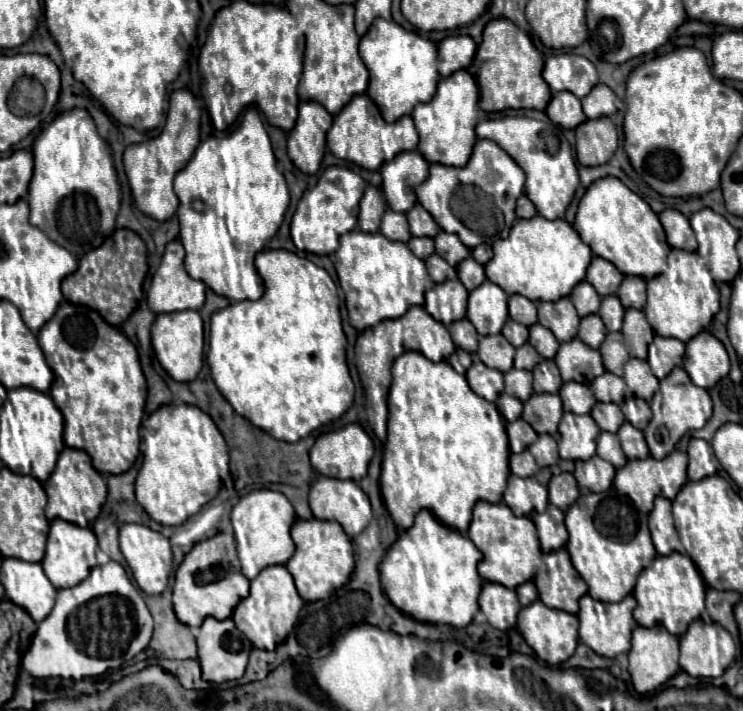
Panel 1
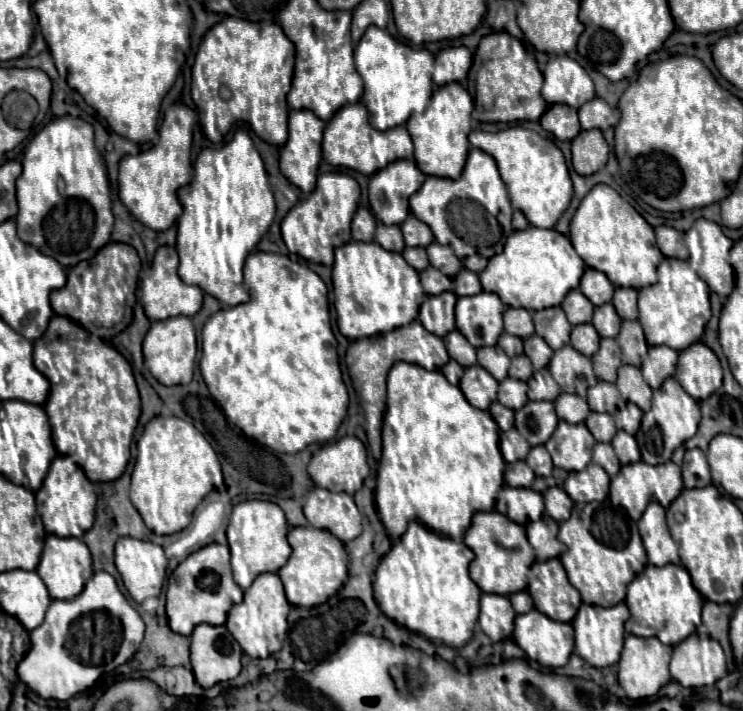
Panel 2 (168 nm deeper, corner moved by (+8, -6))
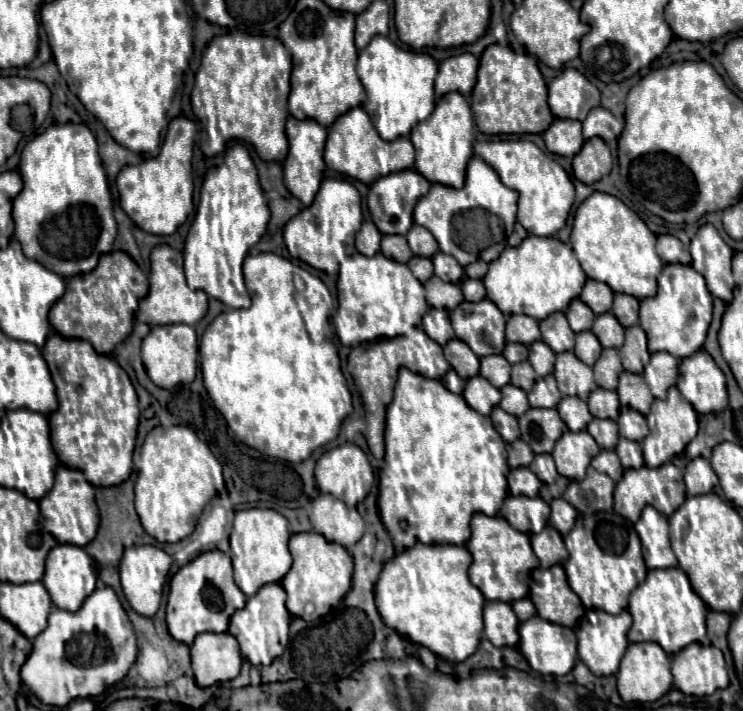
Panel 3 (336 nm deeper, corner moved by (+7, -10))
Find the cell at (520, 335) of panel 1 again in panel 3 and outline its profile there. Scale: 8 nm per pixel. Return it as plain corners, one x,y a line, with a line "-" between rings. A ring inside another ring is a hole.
508,342
502,354
504,354
504,358
508,358
510,364
516,364
516,362
522,362
528,358
528,348
518,342

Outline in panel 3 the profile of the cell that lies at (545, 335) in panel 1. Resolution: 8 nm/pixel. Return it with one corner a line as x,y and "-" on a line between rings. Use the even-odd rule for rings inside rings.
534,342
530,346
530,354
528,354
528,362
532,364
532,368
536,370
538,376
546,376
552,374
552,366
554,366
556,354
544,344
544,342

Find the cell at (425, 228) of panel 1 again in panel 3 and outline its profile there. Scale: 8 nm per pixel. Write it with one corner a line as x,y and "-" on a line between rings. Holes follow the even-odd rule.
414,224
410,228
410,232
406,234
406,238
408,238
408,244
410,244
410,248
412,248
412,252
416,256
430,258
432,254
438,252
438,242
434,240
434,236
426,228
422,228
418,224

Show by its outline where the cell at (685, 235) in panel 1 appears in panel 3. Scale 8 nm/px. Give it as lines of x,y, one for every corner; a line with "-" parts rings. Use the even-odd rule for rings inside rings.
670,234
658,236
656,250
666,264
690,264
690,260
692,260
688,248
676,236
670,236

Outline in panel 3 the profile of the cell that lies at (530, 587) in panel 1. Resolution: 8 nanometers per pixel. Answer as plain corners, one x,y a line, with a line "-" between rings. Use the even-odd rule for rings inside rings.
522,598
520,602
512,602
512,608
514,608
520,622
524,622
524,620
532,618
532,614
536,614
536,608
534,608
530,598

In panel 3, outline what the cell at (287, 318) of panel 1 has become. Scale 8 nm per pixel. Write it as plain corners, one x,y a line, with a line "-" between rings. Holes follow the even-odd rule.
272,252
246,256
244,282
252,306
218,314
199,341
204,386
214,406
226,418
230,430
244,444
268,456
296,464
306,460
318,446
336,440
342,420
352,412
352,396
332,340
332,296
318,276

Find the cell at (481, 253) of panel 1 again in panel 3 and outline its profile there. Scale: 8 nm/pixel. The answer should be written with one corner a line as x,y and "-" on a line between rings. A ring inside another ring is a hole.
472,262
464,270
466,270
468,278
484,278
484,274
488,272
488,264
486,262

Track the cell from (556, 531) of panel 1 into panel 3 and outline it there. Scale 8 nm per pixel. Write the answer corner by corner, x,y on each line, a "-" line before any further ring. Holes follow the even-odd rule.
546,526
542,532
530,536
532,550
540,560
542,568
554,566
554,564
564,564
564,558
568,558
568,550
562,542
562,536
556,528

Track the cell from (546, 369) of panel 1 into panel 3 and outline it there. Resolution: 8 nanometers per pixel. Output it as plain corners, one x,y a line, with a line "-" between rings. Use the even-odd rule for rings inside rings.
552,376
538,378
534,388
528,392
530,406
534,406
534,408
556,408
560,398
562,398
562,394

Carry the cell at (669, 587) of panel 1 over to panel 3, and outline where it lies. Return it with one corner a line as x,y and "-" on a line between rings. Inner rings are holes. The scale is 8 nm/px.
680,568
648,570
644,584
630,594
628,612
632,614
629,642
658,642
668,654
676,654
692,642
702,642
706,636
706,604
692,590
688,576

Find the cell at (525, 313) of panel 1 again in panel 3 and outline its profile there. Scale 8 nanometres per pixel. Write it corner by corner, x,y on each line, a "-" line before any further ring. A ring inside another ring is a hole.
514,314
506,322
506,340
508,342
520,342
524,346
530,346
532,342
540,340
538,320
526,316
526,314

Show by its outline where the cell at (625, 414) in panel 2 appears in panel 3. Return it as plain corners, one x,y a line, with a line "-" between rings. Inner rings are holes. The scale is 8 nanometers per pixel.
628,406
620,408
620,416
616,422
618,422
620,436
624,436
624,438
632,438
634,442
642,442
648,436
646,418
638,410
632,410

